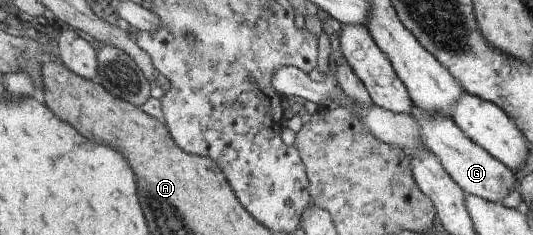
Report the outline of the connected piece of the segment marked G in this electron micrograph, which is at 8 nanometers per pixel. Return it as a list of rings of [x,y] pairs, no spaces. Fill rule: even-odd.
[[[412,105],[411,115],[420,125],[424,147],[438,157],[448,176],[452,177],[466,194],[480,197],[488,202],[501,203],[512,191],[517,189],[516,173],[489,155],[482,147],[473,143],[450,116],[433,113],[429,119],[425,112],[414,105]]]

